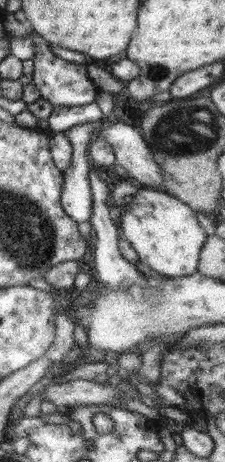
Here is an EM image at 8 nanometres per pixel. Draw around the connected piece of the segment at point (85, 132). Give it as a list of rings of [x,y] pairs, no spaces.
[[[102,121],[81,123],[67,129],[67,138],[72,145],[71,165],[64,171],[61,188],[61,207],[77,223],[85,223],[91,217],[93,196],[89,184],[89,144],[101,131]]]

